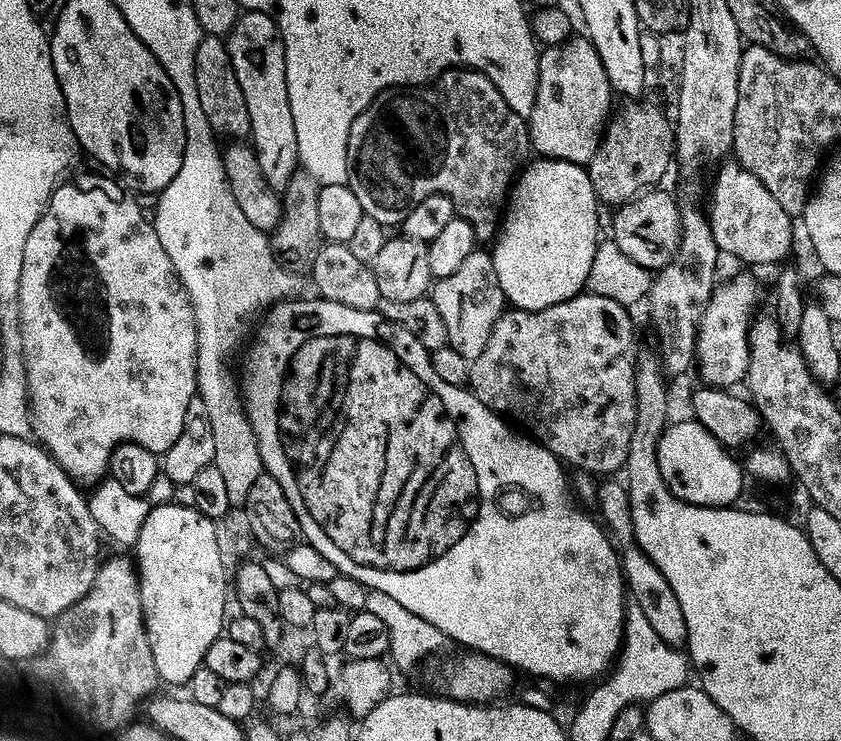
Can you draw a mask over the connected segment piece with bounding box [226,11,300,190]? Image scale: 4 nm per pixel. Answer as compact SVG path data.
M245 11L228 33L226 43L238 86L242 86L246 98L252 127L250 144L260 172L269 188L281 190L291 182L300 163L298 138L294 134L294 118L290 111L286 41L271 16L264 12Z

